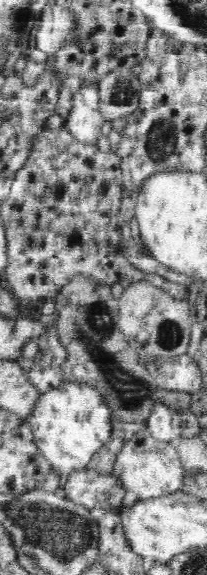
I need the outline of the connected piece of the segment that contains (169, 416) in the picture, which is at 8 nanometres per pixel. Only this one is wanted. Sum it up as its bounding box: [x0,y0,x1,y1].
[145,400,180,442]

